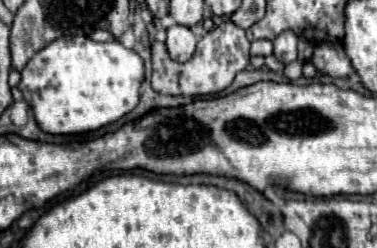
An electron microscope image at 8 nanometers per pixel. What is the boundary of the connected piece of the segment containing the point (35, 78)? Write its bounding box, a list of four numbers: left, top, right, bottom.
[18,35,144,135]

